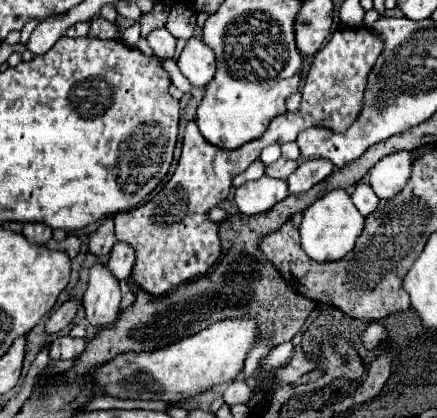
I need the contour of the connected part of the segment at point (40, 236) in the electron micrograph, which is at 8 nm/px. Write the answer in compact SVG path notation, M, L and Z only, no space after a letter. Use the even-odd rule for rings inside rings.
M26 223L22 235L34 245L46 245L52 239L52 229L42 223Z

